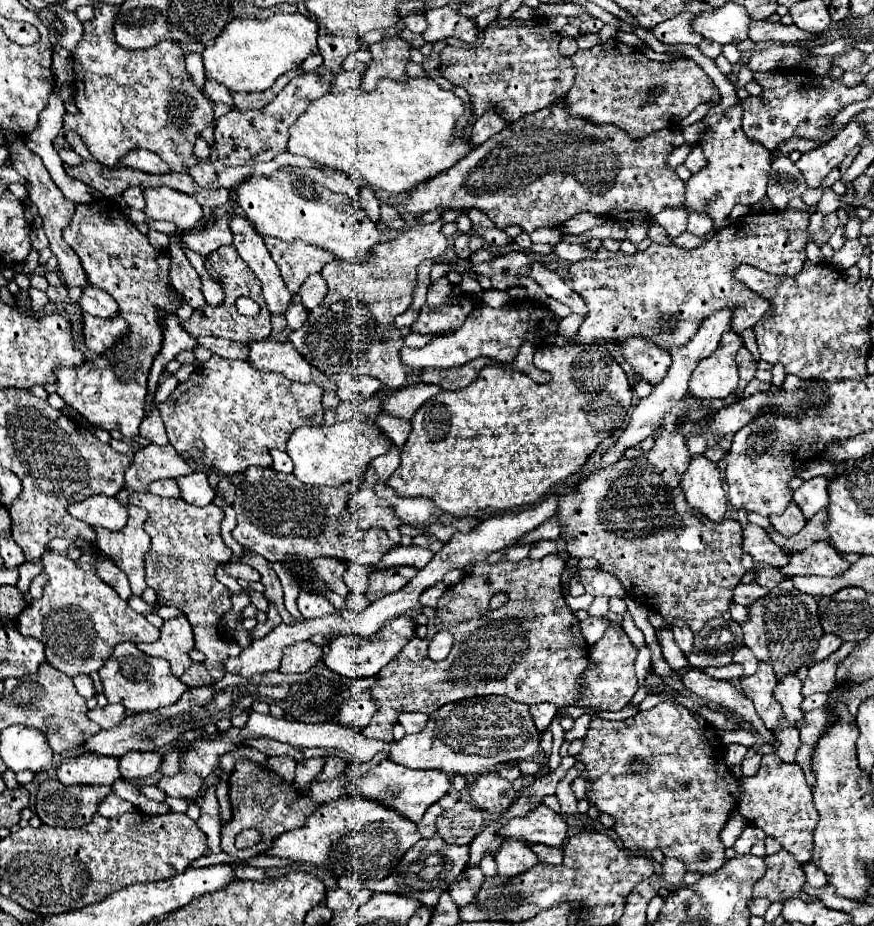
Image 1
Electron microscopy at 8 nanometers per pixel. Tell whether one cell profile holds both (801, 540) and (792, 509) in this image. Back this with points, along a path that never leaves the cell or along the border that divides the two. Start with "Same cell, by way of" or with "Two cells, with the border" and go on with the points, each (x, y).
Two cells, with the border (772, 526), (778, 533), (780, 533), (780, 535), (790, 538), (796, 536), (804, 528), (805, 525)

